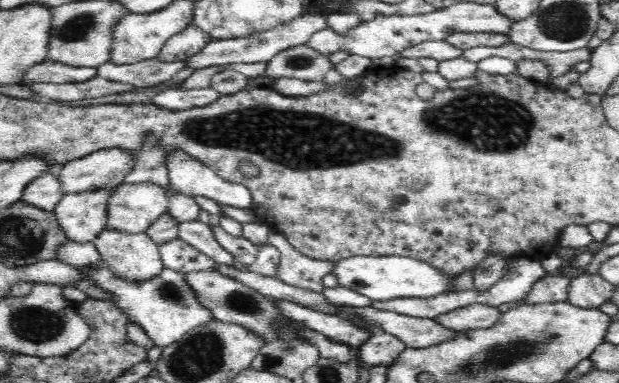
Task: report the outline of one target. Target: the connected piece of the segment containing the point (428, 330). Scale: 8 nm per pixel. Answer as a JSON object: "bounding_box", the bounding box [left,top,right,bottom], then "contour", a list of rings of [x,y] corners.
{"bounding_box":[337,306,457,348],"contour":[[[371,306],[339,307],[337,311],[373,323],[382,332],[401,339],[408,348],[426,348],[446,340],[453,340],[457,336],[457,331],[442,327],[431,318],[403,316],[395,312],[377,310]]]}

